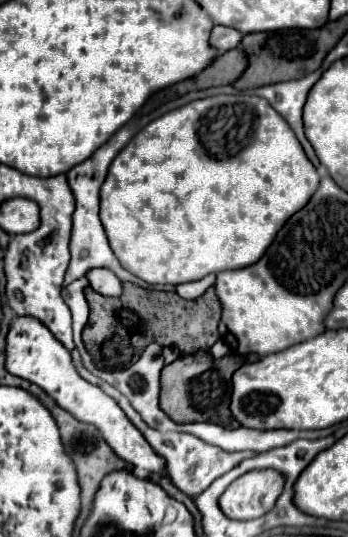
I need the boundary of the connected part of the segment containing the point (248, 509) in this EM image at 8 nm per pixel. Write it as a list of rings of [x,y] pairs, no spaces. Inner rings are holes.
[[[253,469],[235,479],[221,495],[219,505],[229,519],[257,519],[273,509],[285,477],[273,469]]]

